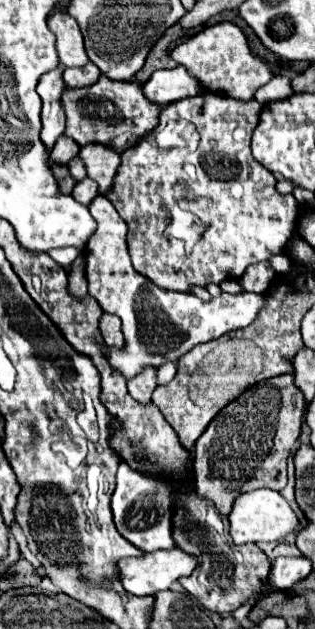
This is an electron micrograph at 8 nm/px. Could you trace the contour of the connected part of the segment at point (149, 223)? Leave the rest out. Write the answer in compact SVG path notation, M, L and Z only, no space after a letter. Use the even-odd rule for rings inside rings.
M209 92L177 100L161 110L159 128L163 130L169 120L179 118L185 118L197 126L201 142L189 160L183 160L183 152L173 152L173 148L161 150L155 138L157 128L139 138L135 146L121 154L121 166L115 176L113 190L107 194L107 198L129 226L127 246L133 268L153 280L157 286L165 290L189 292L191 284L219 284L225 278L241 276L247 266L271 260L271 256L285 250L297 220L297 200L293 194L279 194L275 190L277 180L253 158L249 150L249 138L259 122L261 108L263 106L257 100L241 102ZM187 162L197 166L197 180L191 180L185 172Z

